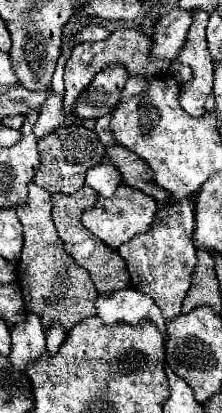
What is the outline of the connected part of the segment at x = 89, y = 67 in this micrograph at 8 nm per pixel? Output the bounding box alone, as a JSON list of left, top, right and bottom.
[63,29,171,123]

